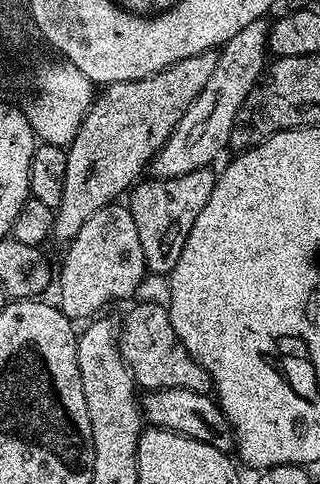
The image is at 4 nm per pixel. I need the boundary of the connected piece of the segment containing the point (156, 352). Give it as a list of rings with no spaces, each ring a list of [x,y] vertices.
[[[149,300],[146,304],[137,304],[119,320],[117,349],[121,351],[123,362],[129,367],[138,389],[182,388],[209,392],[213,387],[207,370],[203,370],[203,366],[187,354],[183,342],[179,342],[179,334],[175,334],[175,326],[171,326],[169,309],[164,303]]]

